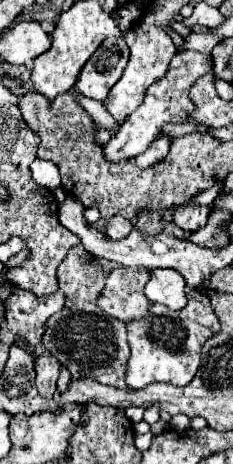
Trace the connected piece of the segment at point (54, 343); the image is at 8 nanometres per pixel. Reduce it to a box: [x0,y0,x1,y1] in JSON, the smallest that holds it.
[42,245,128,389]

